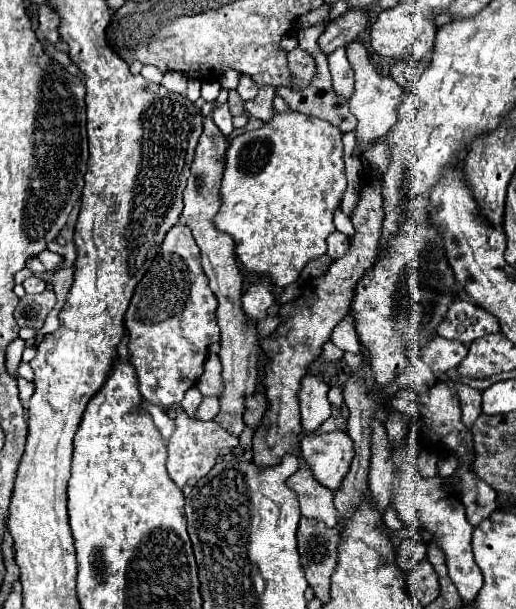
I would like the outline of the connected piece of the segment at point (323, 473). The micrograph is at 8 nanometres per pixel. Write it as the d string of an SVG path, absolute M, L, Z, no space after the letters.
M345 430L305 436L301 440L301 458L317 482L337 490L353 458L353 440Z

